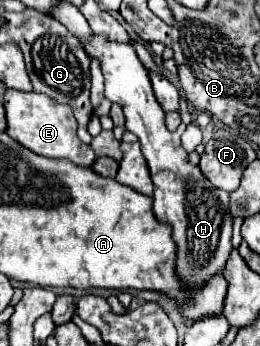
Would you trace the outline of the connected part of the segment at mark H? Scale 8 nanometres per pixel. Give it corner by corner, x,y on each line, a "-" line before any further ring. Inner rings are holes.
92,34
88,40
80,38
80,44
90,58
100,62
106,98
122,106
126,128
134,132
142,144
142,154
154,180
154,214
160,222
166,222
174,228
172,238
178,246
178,276
188,286
198,288
224,268
232,250
232,216
228,212
228,192
214,188
210,180
202,176
200,168
188,162
188,152
180,144
182,130
168,132
164,124
164,110
154,98
148,70
136,56
132,42
112,42
102,34

